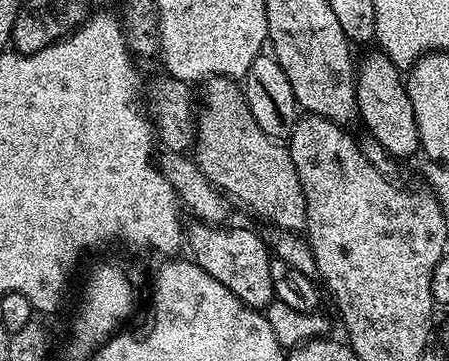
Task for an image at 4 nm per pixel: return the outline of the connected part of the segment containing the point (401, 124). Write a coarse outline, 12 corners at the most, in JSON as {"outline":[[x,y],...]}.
{"outline":[[381,51],[357,65],[362,128],[388,157],[420,152],[404,74]]}

